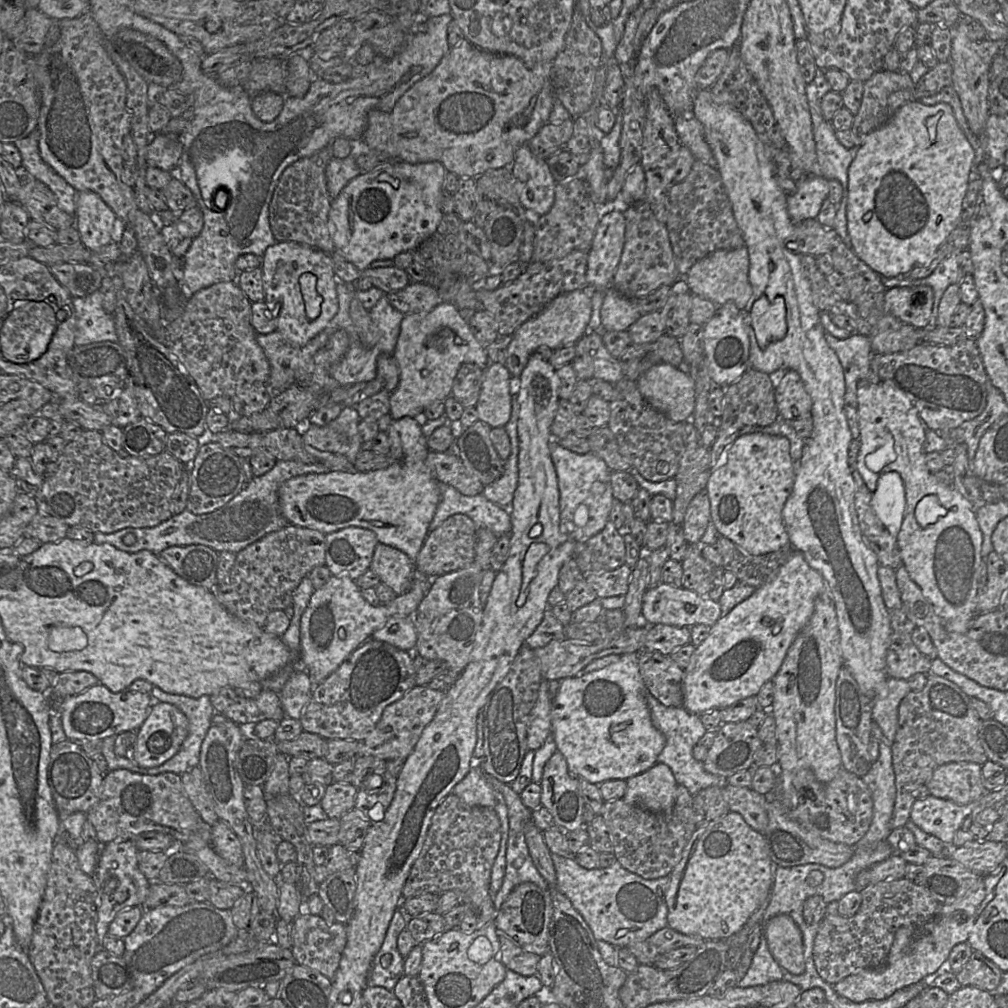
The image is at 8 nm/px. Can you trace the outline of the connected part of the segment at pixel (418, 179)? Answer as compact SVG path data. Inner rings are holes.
M390 161L353 178L331 201L328 218L335 250L359 271L367 269L373 261L393 260L400 252L415 250L442 220L441 194L447 172L438 161L418 164ZM381 172L398 179L398 188L378 181Z

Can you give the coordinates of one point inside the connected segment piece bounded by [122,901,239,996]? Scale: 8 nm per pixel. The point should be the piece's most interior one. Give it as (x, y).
(167, 938)

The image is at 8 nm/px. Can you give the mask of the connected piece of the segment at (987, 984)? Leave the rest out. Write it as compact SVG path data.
M973 951L968 962L955 974L961 986L993 992L1000 985L1003 971L979 951Z

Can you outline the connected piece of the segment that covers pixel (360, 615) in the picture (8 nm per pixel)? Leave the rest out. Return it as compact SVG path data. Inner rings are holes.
M331 575L324 586L316 589L301 618L300 662L314 685L323 682L353 651L371 638L393 616L408 616L417 611L425 593L410 588L388 603L371 605L361 594L356 581L347 575Z

